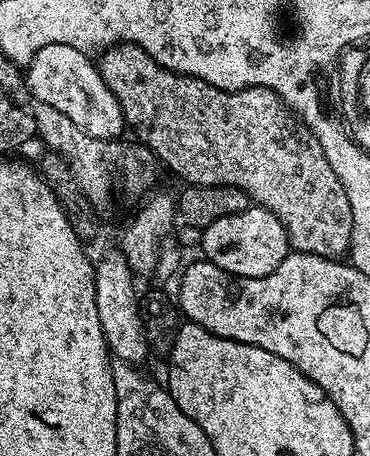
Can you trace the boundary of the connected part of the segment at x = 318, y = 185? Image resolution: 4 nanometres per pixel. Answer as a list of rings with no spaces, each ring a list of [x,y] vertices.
[[[127,43],[114,45],[110,49],[103,50],[99,57],[98,68],[100,75],[106,83],[106,87],[110,87],[114,99],[118,99],[118,103],[122,107],[125,126],[129,130],[133,129],[136,132],[135,140],[143,145],[145,149],[148,149],[157,162],[164,161],[165,167],[170,172],[177,173],[184,180],[183,184],[185,186],[221,185],[222,187],[238,187],[238,191],[246,191],[248,200],[253,206],[270,211],[282,223],[282,227],[286,227],[289,246],[297,253],[309,253],[319,257],[340,259],[351,250],[352,212],[350,211],[350,199],[346,199],[346,191],[342,187],[338,175],[334,175],[334,167],[330,167],[330,163],[322,151],[322,143],[318,143],[318,139],[314,139],[314,135],[306,127],[306,123],[302,123],[299,117],[288,108],[285,101],[274,91],[270,91],[266,87],[219,89],[197,77],[187,77],[184,73],[175,73],[166,67],[162,67],[142,47]]]

